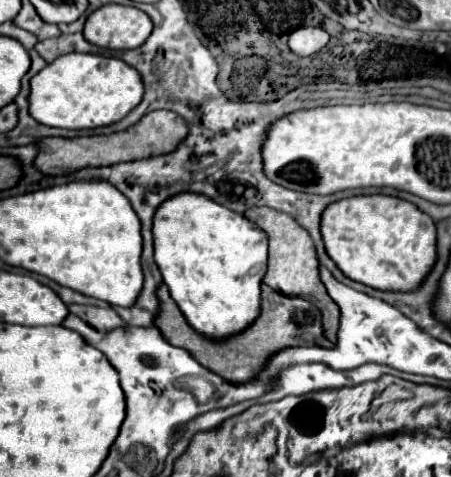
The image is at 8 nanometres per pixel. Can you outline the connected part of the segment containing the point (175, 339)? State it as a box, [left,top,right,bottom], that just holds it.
[154,283,332,383]

